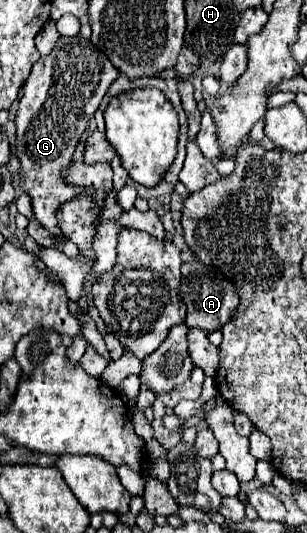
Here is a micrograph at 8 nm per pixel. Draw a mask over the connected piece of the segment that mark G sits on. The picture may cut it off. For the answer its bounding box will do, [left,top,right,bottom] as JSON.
[16,36,118,238]

